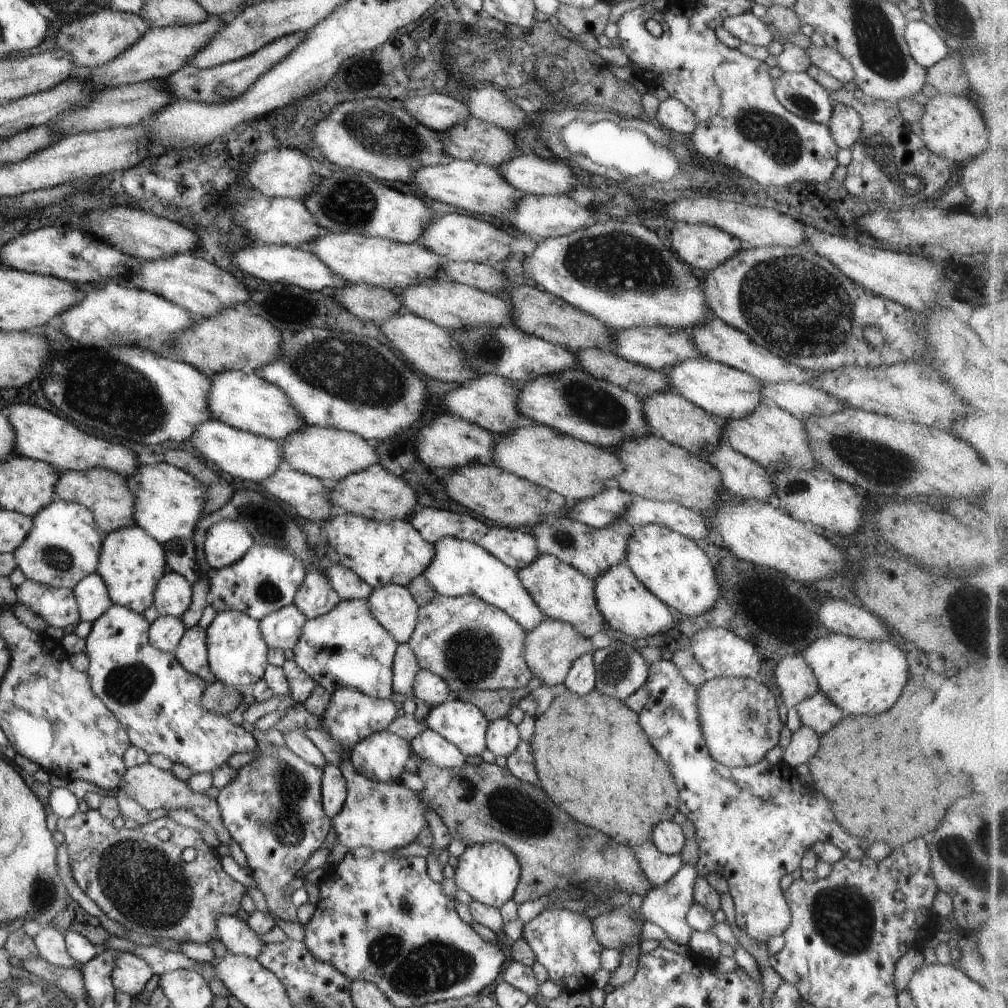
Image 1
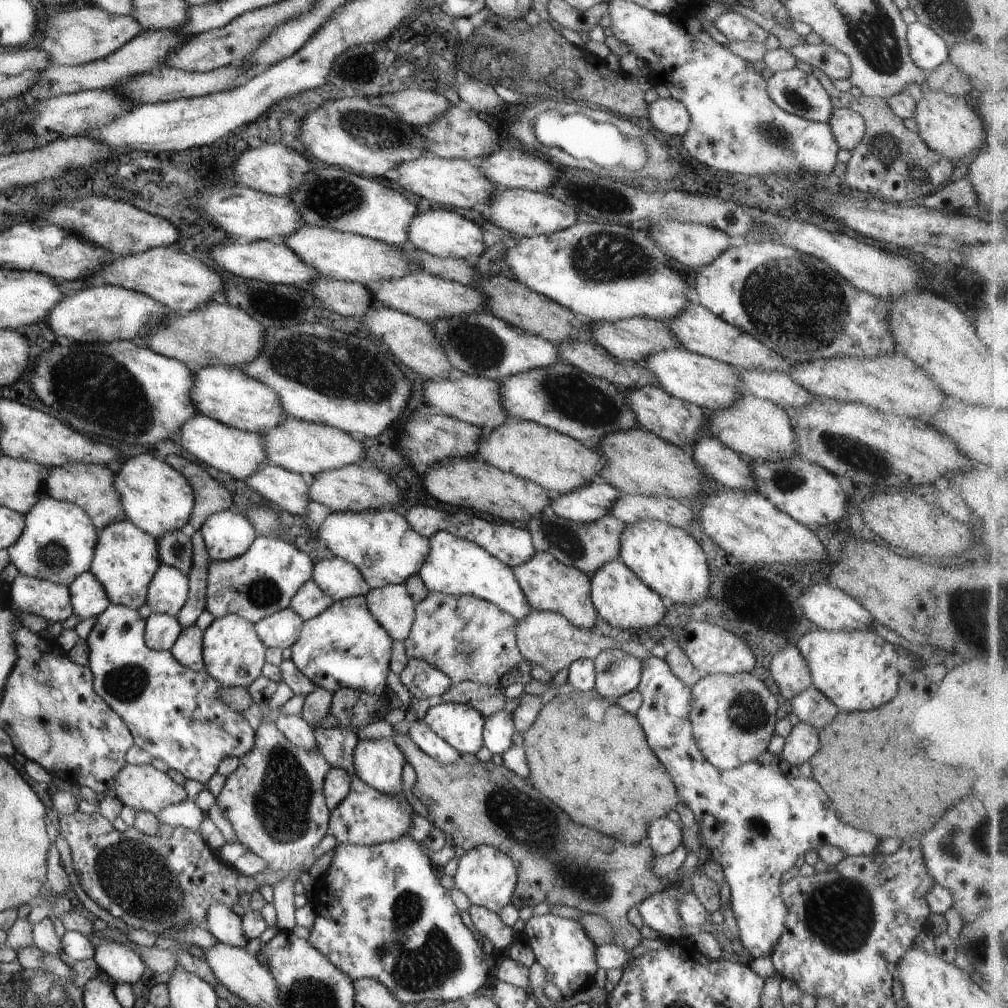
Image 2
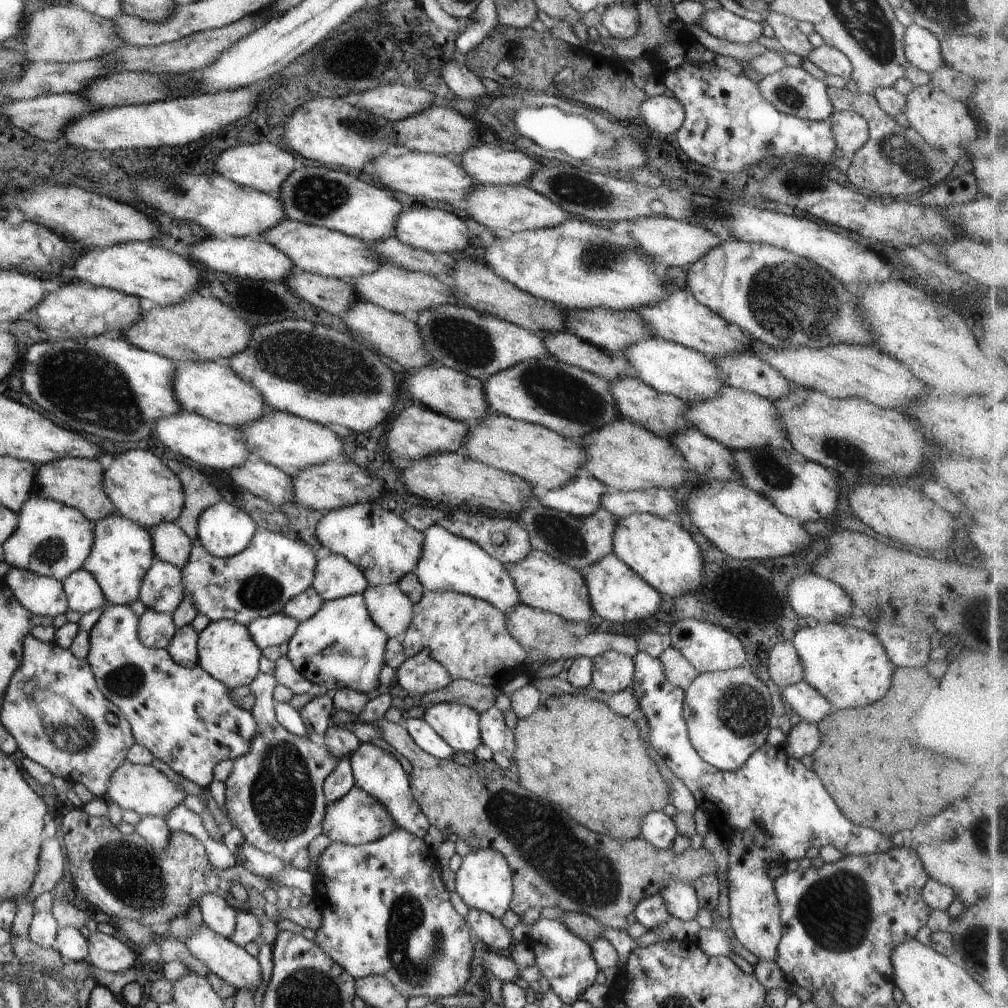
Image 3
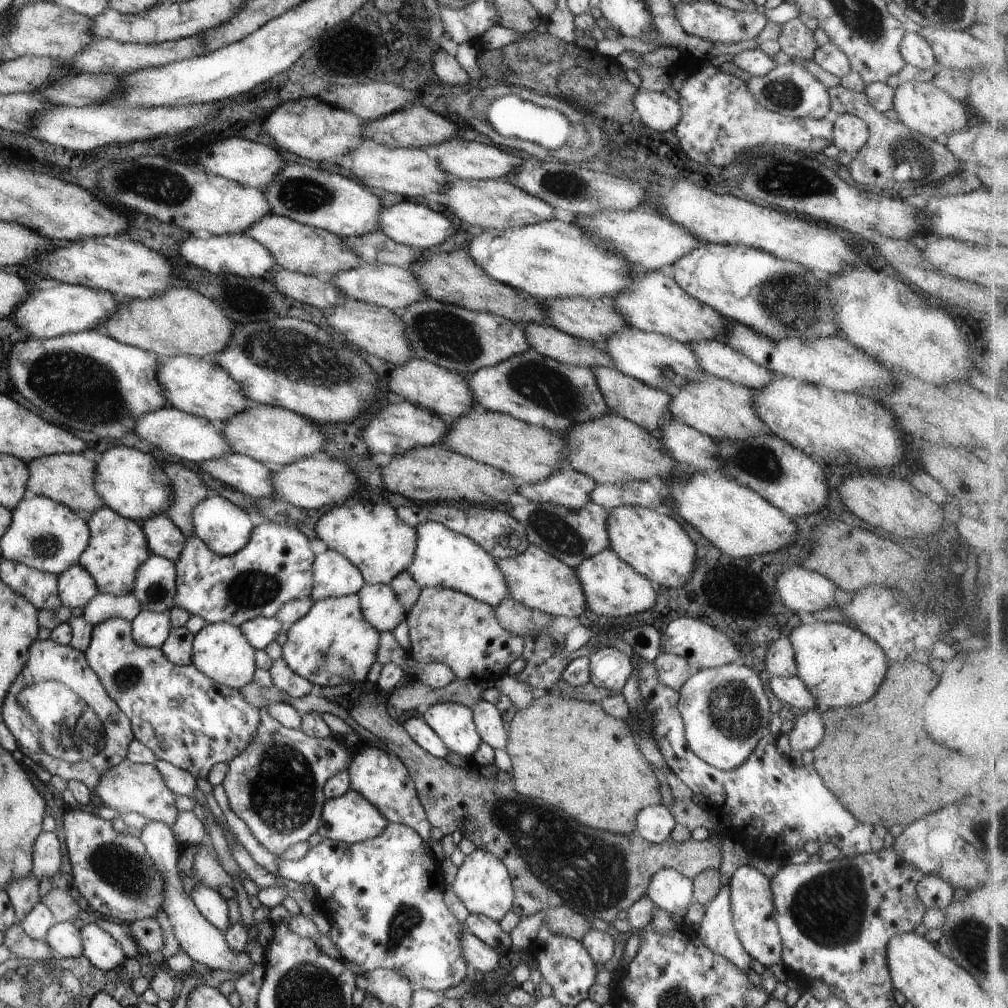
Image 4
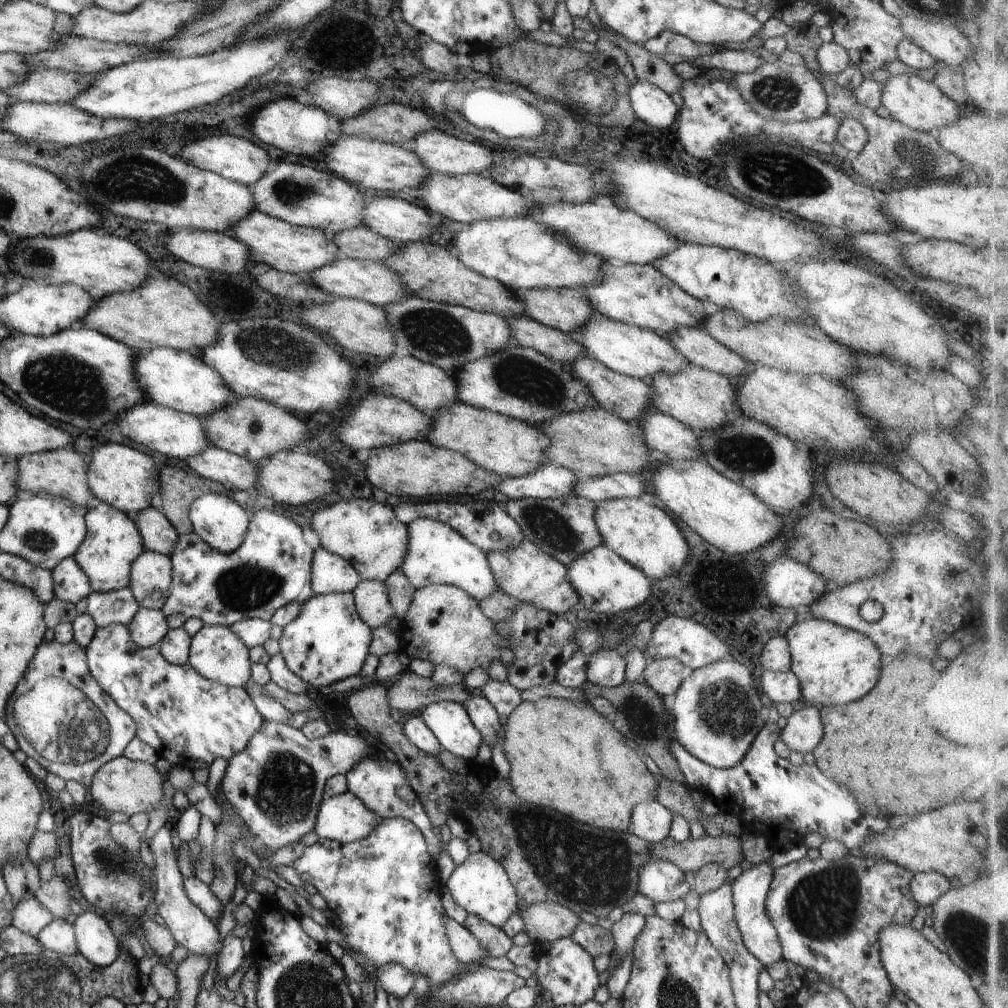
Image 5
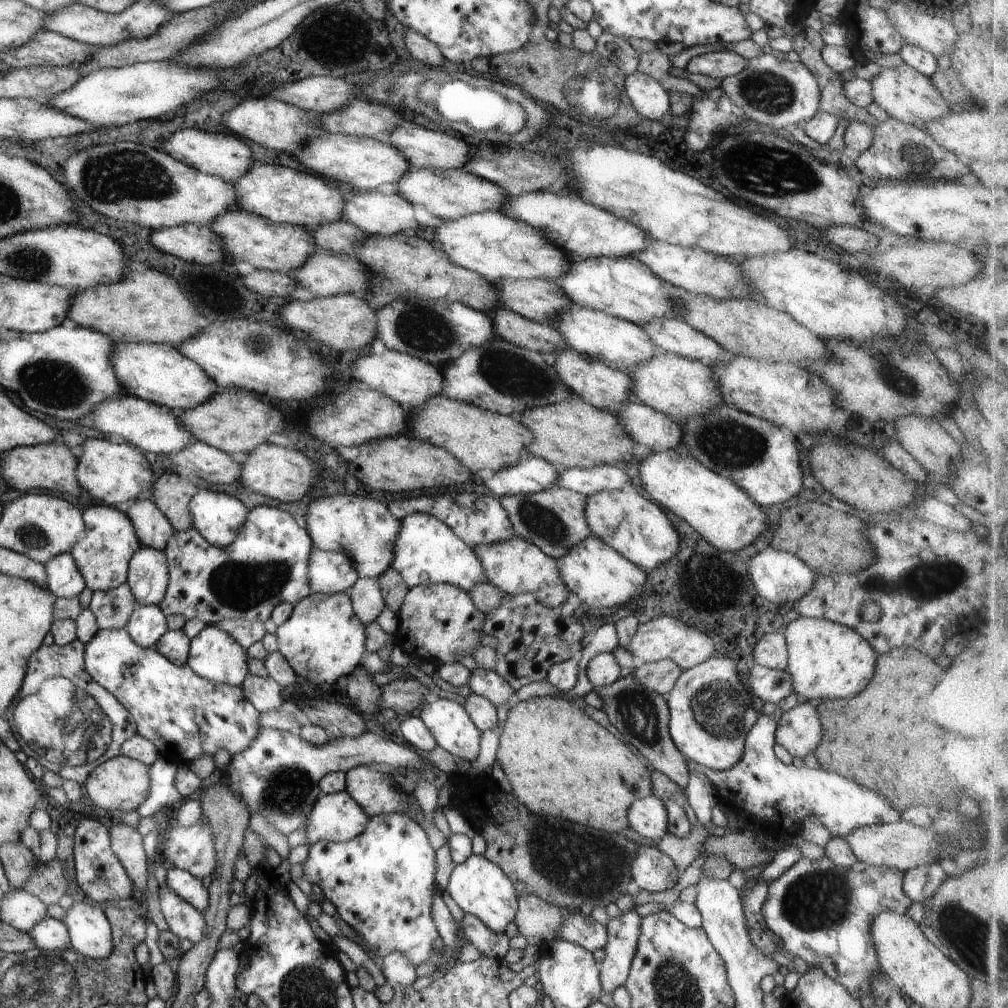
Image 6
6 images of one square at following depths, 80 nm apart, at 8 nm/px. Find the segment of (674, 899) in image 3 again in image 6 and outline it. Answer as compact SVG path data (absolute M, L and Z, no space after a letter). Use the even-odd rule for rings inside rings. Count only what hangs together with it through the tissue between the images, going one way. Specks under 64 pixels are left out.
M638 846L630 866L634 884L646 892L662 892L672 888L680 878L677 859L670 858L656 847Z

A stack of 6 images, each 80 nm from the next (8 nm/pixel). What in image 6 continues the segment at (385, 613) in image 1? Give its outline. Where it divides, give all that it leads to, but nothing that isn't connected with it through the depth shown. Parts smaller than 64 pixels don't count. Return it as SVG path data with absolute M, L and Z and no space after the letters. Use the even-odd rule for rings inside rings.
M360 577L345 592L351 598L355 615L365 625L376 621L385 607L385 600L378 579Z

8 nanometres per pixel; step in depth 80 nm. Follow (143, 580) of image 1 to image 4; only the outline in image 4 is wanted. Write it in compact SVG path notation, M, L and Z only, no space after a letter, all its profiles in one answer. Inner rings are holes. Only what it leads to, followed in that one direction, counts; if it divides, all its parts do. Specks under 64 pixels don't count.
M106 506L88 517L89 547L81 554L78 564L87 570L97 584L100 593L123 597L136 587L137 570L151 555L148 537L141 523L122 516Z

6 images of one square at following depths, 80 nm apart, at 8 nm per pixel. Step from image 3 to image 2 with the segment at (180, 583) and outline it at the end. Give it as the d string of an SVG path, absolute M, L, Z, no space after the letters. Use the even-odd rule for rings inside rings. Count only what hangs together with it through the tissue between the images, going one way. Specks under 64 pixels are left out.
M162 563L153 576L152 583L149 584L147 605L156 614L176 617L187 601L188 595L188 575Z

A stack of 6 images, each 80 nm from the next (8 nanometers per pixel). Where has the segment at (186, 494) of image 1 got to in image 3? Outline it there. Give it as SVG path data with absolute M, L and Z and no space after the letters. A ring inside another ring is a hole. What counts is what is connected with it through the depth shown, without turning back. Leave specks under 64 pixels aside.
M142 449L122 451L118 456L108 457L103 476L103 487L117 508L116 512L137 522L150 533L161 523L175 523L185 507L185 492L177 474L162 464L150 451Z

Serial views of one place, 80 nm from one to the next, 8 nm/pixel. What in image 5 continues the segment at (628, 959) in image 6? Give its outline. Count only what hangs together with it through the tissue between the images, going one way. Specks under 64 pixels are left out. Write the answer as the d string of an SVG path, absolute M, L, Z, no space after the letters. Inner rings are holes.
M626 912L622 916L621 920L615 922L614 927L612 928L612 930L610 930L610 932L613 934L613 939L615 942L615 950L611 953L611 956L613 956L613 953L617 951L620 955L621 962L624 960L628 952L633 949L637 936L641 933L641 930L644 928L645 918L646 916L640 913Z

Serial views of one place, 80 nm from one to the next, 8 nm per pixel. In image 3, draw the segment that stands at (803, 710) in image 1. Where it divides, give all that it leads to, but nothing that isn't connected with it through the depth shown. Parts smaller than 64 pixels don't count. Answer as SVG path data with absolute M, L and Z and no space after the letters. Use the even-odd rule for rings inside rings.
M800 681L780 691L789 712L798 714L802 720L818 724L834 710L832 704L806 681Z

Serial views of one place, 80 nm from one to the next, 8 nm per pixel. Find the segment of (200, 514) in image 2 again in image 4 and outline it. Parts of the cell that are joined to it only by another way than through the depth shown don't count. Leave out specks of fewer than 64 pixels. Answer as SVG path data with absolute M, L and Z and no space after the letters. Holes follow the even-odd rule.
M166 464L165 471L173 482L174 491L172 506L166 513L187 537L191 537L195 534L192 520L194 507L210 495L210 490L196 472L182 464Z

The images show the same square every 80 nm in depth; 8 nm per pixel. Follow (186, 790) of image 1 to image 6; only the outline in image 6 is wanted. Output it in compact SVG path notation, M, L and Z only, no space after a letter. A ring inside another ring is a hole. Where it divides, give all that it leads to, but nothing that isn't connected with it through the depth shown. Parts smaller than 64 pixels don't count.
M118 755L94 768L84 785L88 796L99 809L127 813L136 811L150 794L150 767L142 761Z

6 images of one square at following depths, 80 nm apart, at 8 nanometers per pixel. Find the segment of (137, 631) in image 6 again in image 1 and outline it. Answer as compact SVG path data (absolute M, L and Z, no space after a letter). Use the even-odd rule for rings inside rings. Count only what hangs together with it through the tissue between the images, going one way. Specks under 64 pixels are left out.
M160 615L149 626L149 640L160 652L173 654L186 632L181 618Z

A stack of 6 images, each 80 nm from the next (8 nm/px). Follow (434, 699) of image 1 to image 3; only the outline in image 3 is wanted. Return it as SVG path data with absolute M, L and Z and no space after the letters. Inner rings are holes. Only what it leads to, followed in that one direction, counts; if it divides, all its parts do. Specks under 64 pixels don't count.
M426 651L419 652L397 668L397 684L400 684L410 699L423 697L430 691L448 686L452 681L446 668L430 658Z

